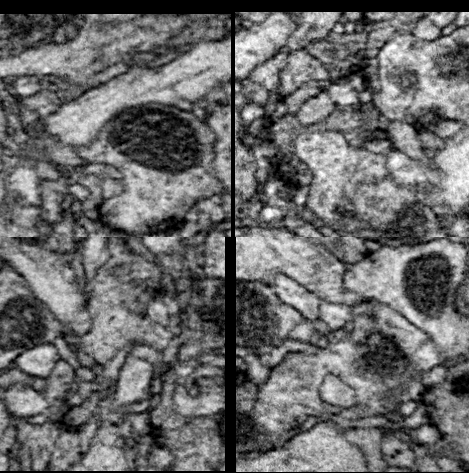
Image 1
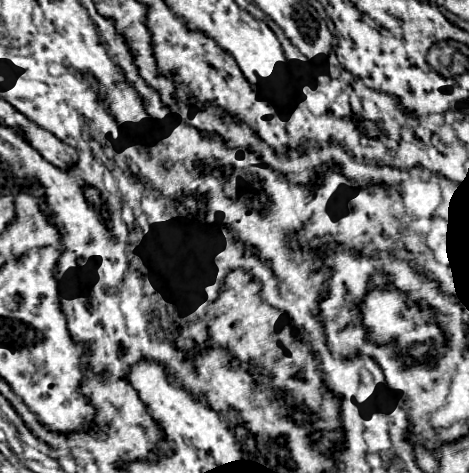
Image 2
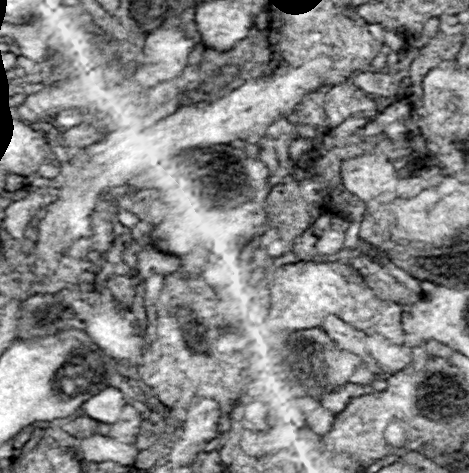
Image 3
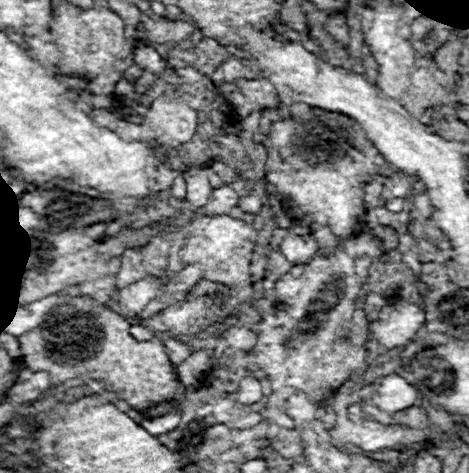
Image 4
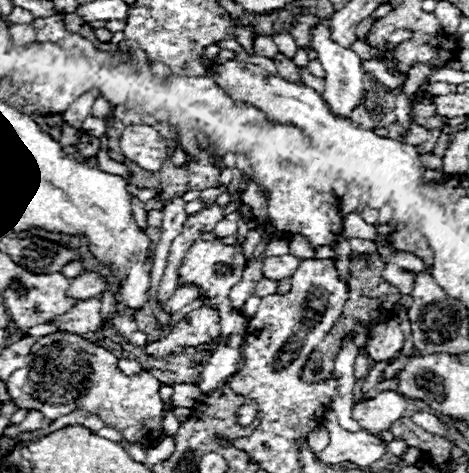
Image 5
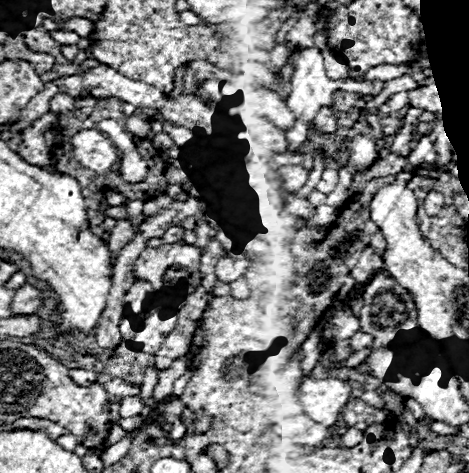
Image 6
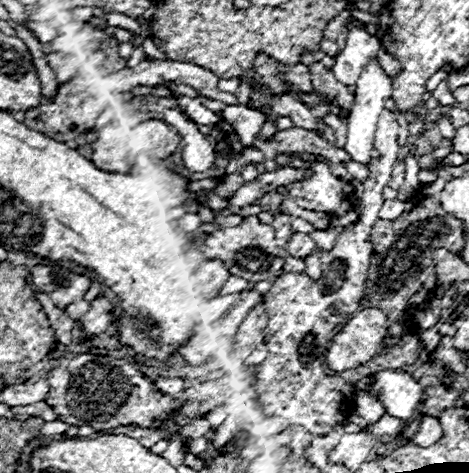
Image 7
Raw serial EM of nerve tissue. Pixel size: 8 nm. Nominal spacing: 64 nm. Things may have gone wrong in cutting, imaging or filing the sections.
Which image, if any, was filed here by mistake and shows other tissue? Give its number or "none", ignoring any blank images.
2

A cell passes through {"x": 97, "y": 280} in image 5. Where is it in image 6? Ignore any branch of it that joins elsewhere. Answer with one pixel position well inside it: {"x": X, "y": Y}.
{"x": 27, "y": 299}

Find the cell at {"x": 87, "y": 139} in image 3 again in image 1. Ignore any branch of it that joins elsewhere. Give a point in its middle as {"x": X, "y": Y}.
{"x": 44, "y": 103}

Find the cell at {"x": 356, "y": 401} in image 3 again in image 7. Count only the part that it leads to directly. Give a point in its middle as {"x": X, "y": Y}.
{"x": 96, "y": 390}

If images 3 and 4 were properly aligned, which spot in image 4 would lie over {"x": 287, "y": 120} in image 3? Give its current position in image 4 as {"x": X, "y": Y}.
{"x": 255, "y": 76}

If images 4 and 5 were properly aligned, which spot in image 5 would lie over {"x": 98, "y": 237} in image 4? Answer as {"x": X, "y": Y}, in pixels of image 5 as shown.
{"x": 78, "y": 273}

